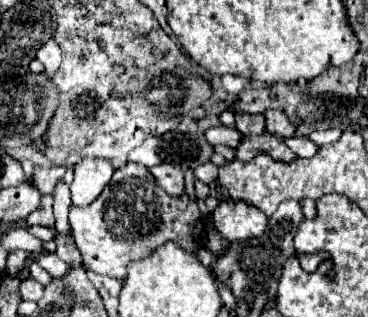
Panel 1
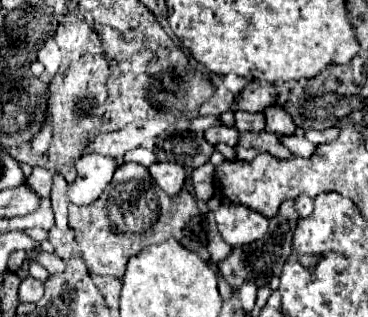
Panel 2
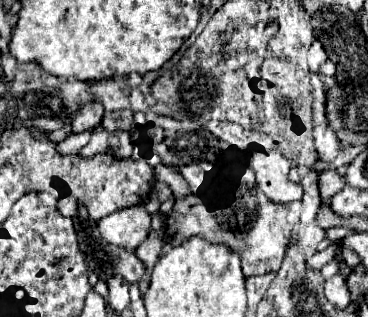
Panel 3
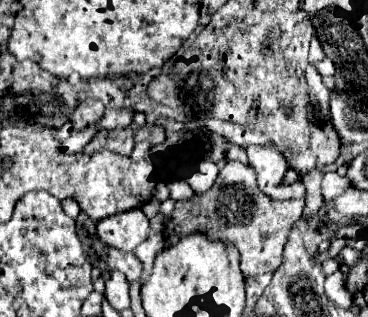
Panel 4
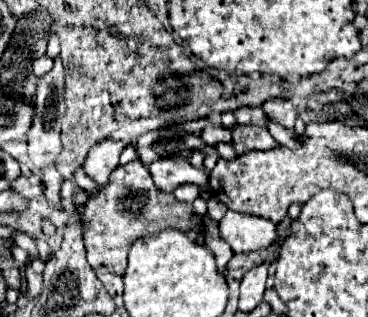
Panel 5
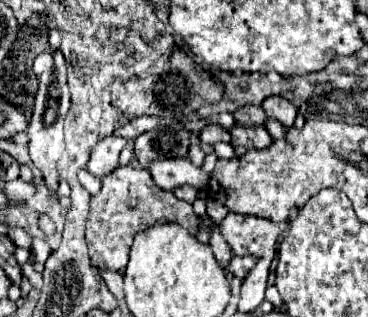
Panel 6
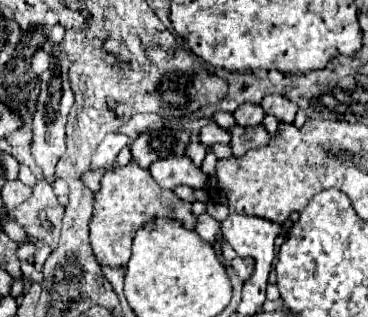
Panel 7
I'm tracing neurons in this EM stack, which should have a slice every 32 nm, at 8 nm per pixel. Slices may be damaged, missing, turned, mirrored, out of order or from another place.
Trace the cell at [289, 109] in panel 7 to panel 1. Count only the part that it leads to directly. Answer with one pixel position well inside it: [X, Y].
[278, 124]

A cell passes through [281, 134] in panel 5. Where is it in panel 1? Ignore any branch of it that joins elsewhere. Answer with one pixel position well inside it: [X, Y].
[303, 147]

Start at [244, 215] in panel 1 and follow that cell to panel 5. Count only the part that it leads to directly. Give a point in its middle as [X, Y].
[246, 233]

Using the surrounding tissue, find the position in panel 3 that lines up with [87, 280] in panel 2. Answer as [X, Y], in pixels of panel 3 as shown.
[280, 280]

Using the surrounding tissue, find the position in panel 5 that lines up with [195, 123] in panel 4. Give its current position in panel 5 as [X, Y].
[172, 123]

